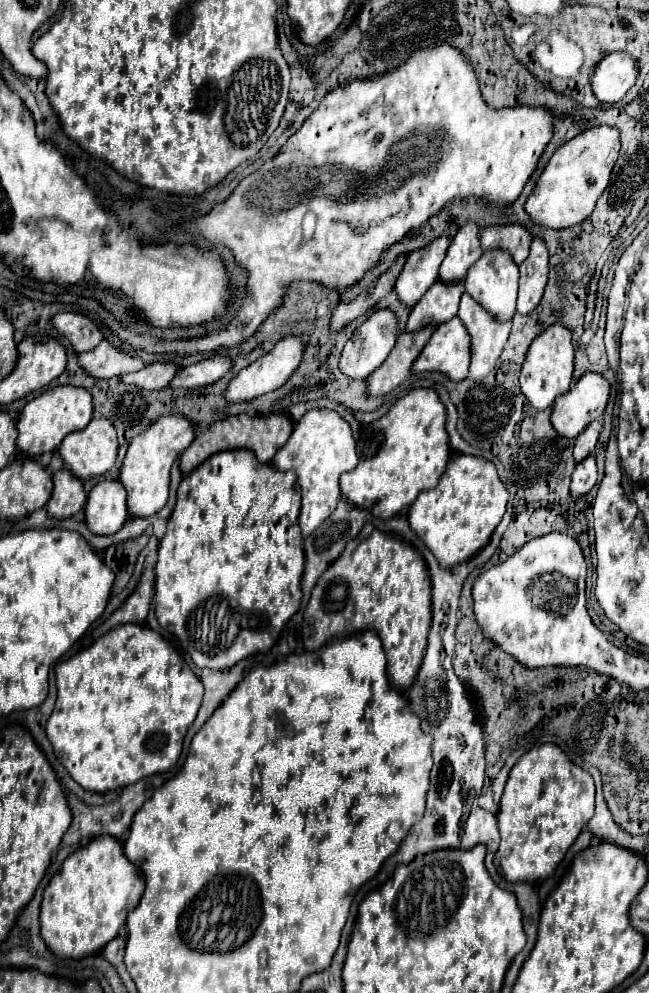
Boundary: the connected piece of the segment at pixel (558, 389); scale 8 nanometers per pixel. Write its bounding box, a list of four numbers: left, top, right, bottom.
[519,323,573,411]

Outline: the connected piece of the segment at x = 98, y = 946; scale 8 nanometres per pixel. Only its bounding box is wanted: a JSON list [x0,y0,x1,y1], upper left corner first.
[41,835,145,959]

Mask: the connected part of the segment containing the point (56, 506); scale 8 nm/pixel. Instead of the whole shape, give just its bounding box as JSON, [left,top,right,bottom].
[45,469,87,519]

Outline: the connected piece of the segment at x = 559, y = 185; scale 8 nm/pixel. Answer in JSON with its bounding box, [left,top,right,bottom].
[525,125,619,229]

